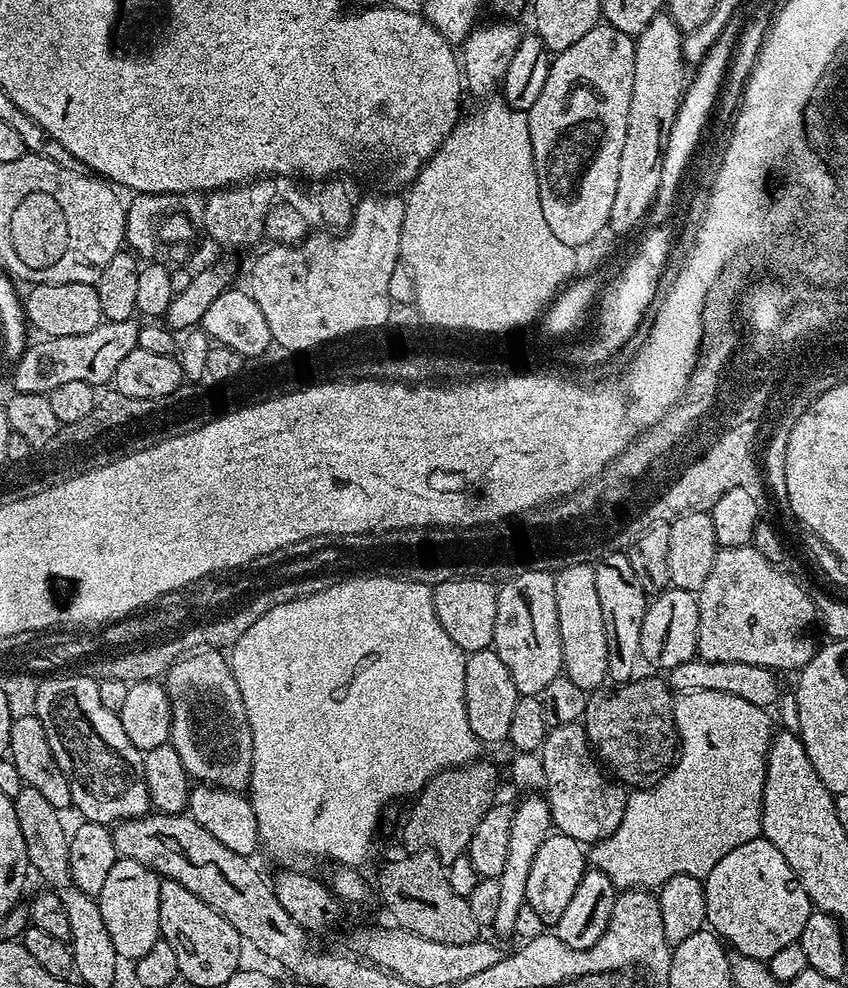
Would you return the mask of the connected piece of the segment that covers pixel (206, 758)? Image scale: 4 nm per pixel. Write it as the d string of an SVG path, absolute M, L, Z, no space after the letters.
M221 654L195 655L194 657L182 656L180 660L169 666L166 673L166 687L168 698L172 701L172 735L170 742L174 750L178 750L178 756L182 758L182 766L186 766L189 777L193 781L202 784L211 784L213 788L228 788L232 792L243 793L252 782L252 763L254 762L254 738L250 734L250 718L246 718L246 702L242 702L242 690L238 690L238 682L234 682L232 666L223 661Z

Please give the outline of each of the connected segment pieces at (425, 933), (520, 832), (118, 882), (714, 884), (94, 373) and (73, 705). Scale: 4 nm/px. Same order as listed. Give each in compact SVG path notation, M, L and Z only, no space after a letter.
M433 851L409 852L402 855L401 860L392 860L380 872L376 884L380 887L380 896L388 907L388 912L396 916L395 923L408 932L418 934L422 938L430 938L430 942L446 942L450 946L462 946L462 942L470 942L481 935L482 926L470 911L467 896L454 894L448 881L448 870L439 854Z
M528 794L524 797L526 797L525 800L521 804L517 803L514 807L514 822L511 823L510 828L508 856L502 874L498 878L498 911L490 928L500 936L511 937L513 935L514 921L518 917L518 910L522 910L522 906L526 903L526 878L530 878L530 866L534 866L538 846L542 846L542 842L546 842L546 838L553 835L554 832L547 799L540 794Z
M118 858L114 862L106 882L102 885L98 897L102 910L102 922L106 922L106 930L110 930L110 940L114 942L114 950L121 961L135 962L138 958L142 958L142 954L146 954L146 950L150 950L150 946L154 946L156 940L161 939L160 881L161 877L157 876L155 872L151 872L146 866L142 866L142 862Z
M763 838L730 850L708 876L703 877L707 923L729 949L741 956L767 962L782 946L797 943L813 914L812 900L790 870L790 862Z
M135 319L126 322L104 320L90 334L70 334L69 336L49 336L37 339L37 344L29 343L12 368L12 388L26 394L49 393L66 382L86 382L93 386L108 384L114 370L130 350L138 346L141 325Z
M56 674L52 677L53 680L45 680L41 679L39 681L39 688L37 690L37 704L34 709L34 715L37 716L42 722L43 728L46 730L46 738L50 738L50 750L54 750L54 759L57 760L58 766L62 766L62 774L66 774L66 778L70 782L70 794L72 795L72 808L75 811L80 811L82 815L84 815L83 819L85 821L91 822L93 824L106 824L109 826L115 825L117 822L121 820L133 820L134 818L138 818L139 816L147 816L149 815L150 809L152 808L152 799L150 798L150 794L148 793L148 787L146 786L146 774L144 773L144 753L138 750L138 746L134 746L134 742L130 742L129 735L126 734L126 730L122 730L122 722L120 721L119 715L117 713L111 712L110 710L106 710L106 706L102 706L102 698L98 694L98 683L95 679L91 680L88 676L58 676L62 674Z

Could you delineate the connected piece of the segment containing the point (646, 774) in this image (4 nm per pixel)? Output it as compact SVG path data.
M644 676L624 684L601 686L589 695L583 726L601 765L632 790L654 788L666 766L676 763L678 737L674 722L674 693L667 679Z

